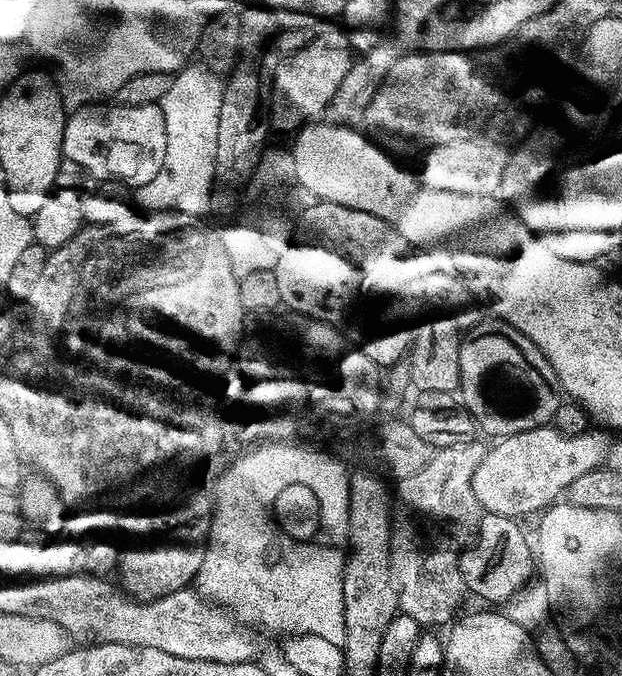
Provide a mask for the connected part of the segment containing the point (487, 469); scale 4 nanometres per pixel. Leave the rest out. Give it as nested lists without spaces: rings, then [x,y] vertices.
[[[556,430],[525,436],[505,436],[495,443],[484,456],[481,455],[471,475],[474,492],[489,513],[524,514],[527,508],[540,508],[548,503],[551,505],[557,499],[555,496],[566,491],[572,479],[574,484],[585,471],[584,444],[568,439]]]

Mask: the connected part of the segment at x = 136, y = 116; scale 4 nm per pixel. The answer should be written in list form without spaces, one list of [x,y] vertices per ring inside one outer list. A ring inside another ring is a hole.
[[[89,102],[80,104],[65,115],[60,139],[60,159],[66,166],[86,174],[93,186],[118,186],[129,194],[146,190],[162,170],[166,158],[166,122],[162,122],[159,104],[122,104],[119,102]]]

